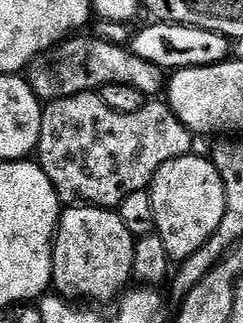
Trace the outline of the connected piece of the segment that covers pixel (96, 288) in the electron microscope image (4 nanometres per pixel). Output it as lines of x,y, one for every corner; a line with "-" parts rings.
88,204
66,209
53,240
52,289
66,300
90,298
93,302
111,301
125,285
130,285
134,245
131,232
127,232
123,220
112,209

